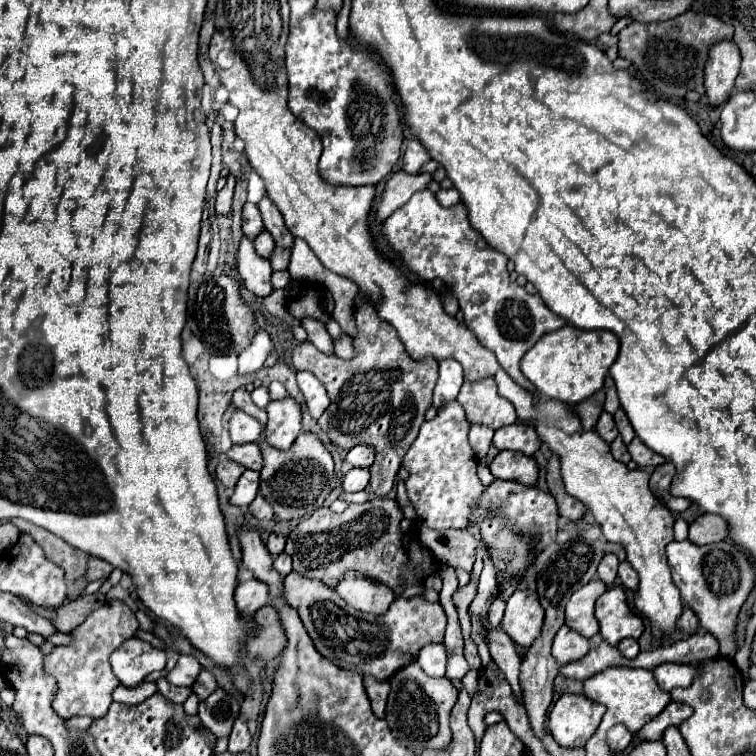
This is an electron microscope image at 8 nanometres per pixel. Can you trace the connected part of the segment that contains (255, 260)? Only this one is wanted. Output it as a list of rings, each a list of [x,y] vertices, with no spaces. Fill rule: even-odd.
[[[247,236],[241,238],[239,244],[239,252],[237,252],[237,270],[245,282],[245,288],[249,292],[253,292],[255,296],[267,296],[273,292],[271,282],[271,264],[267,258],[261,258],[255,248],[253,242],[247,240]]]

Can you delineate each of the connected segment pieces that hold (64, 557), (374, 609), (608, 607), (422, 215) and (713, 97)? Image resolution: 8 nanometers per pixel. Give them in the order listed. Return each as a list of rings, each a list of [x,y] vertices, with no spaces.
[[[13,518],[11,522],[21,532],[31,534],[33,540],[43,546],[47,558],[51,558],[53,562],[63,566],[65,576],[67,576],[67,584],[69,584],[69,600],[75,600],[81,594],[81,590],[85,588],[83,572],[85,572],[85,564],[87,564],[89,556],[85,552],[81,552],[81,550],[75,550],[73,546],[69,546],[61,538],[53,536],[51,532],[47,532],[47,530],[35,526],[31,522],[25,522],[25,520],[19,520],[19,518]]]
[[[347,572],[345,578],[339,582],[337,594],[355,610],[371,612],[375,616],[385,614],[391,602],[395,600],[395,594],[391,588],[379,582],[373,582],[369,578],[359,578],[353,572]]]
[[[609,588],[595,606],[601,636],[611,646],[617,646],[623,638],[639,638],[643,634],[643,620],[627,606],[625,592],[621,588]]]
[[[421,190],[411,196],[411,202],[385,220],[383,236],[393,250],[401,254],[401,260],[413,274],[421,280],[441,278],[447,288],[455,292],[467,328],[485,348],[499,356],[499,364],[519,386],[537,392],[519,370],[519,362],[543,334],[563,328],[565,320],[553,314],[539,294],[525,292],[523,286],[509,278],[509,258],[491,248],[483,236],[471,228],[467,208],[463,204],[445,208],[437,202],[433,192]]]
[[[719,42],[711,48],[705,68],[705,96],[713,108],[731,96],[739,70],[741,54],[733,42]]]

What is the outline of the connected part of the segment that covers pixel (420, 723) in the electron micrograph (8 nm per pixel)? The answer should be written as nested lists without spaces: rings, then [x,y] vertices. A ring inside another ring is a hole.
[[[417,662],[403,666],[391,678],[391,692],[387,700],[385,720],[395,738],[407,748],[445,748],[451,742],[449,712],[457,700],[457,688],[449,678],[427,676]]]

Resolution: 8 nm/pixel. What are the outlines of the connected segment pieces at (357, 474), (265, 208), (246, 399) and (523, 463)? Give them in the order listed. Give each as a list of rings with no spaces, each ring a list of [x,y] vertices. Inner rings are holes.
[[[353,468],[343,478],[343,492],[361,492],[369,484],[369,470],[367,468]]]
[[[265,194],[259,202],[259,210],[261,210],[261,216],[263,216],[263,222],[265,222],[265,230],[271,232],[271,236],[275,238],[275,244],[277,246],[285,246],[285,248],[291,248],[293,246],[293,236],[289,234],[289,230],[285,228],[283,224],[283,216],[279,214],[279,208],[271,202],[271,198]]]
[[[237,390],[237,392],[233,394],[233,404],[235,404],[239,410],[243,410],[243,412],[255,416],[255,418],[259,418],[261,424],[267,424],[267,412],[261,410],[261,408],[257,408],[257,406],[253,404],[253,400],[251,400],[251,396],[249,396],[247,390]]]
[[[499,452],[489,464],[491,474],[499,480],[515,480],[525,486],[535,486],[539,468],[535,458],[529,458],[519,452]]]

